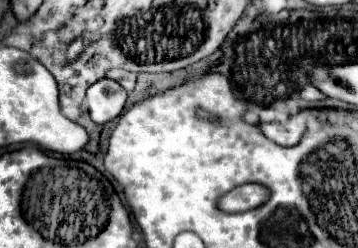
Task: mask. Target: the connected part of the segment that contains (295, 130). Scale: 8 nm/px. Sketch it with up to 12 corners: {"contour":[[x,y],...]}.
{"contour":[[300,110],[286,124],[260,122],[266,138],[280,146],[294,146],[306,132],[306,114]]}

